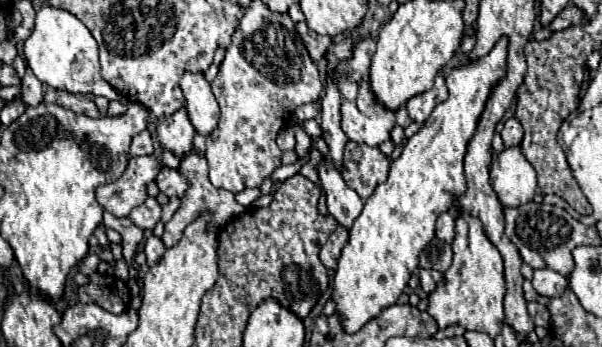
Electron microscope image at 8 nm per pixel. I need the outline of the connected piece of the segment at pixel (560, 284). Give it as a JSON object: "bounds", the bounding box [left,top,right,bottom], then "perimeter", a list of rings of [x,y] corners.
{"bounds":[533,267,569,297],"perimeter":[[[545,267],[545,269],[535,269],[535,275],[533,275],[533,287],[539,295],[545,295],[545,297],[559,297],[563,295],[563,291],[567,289],[569,281],[567,277],[563,277],[561,273]]]}

